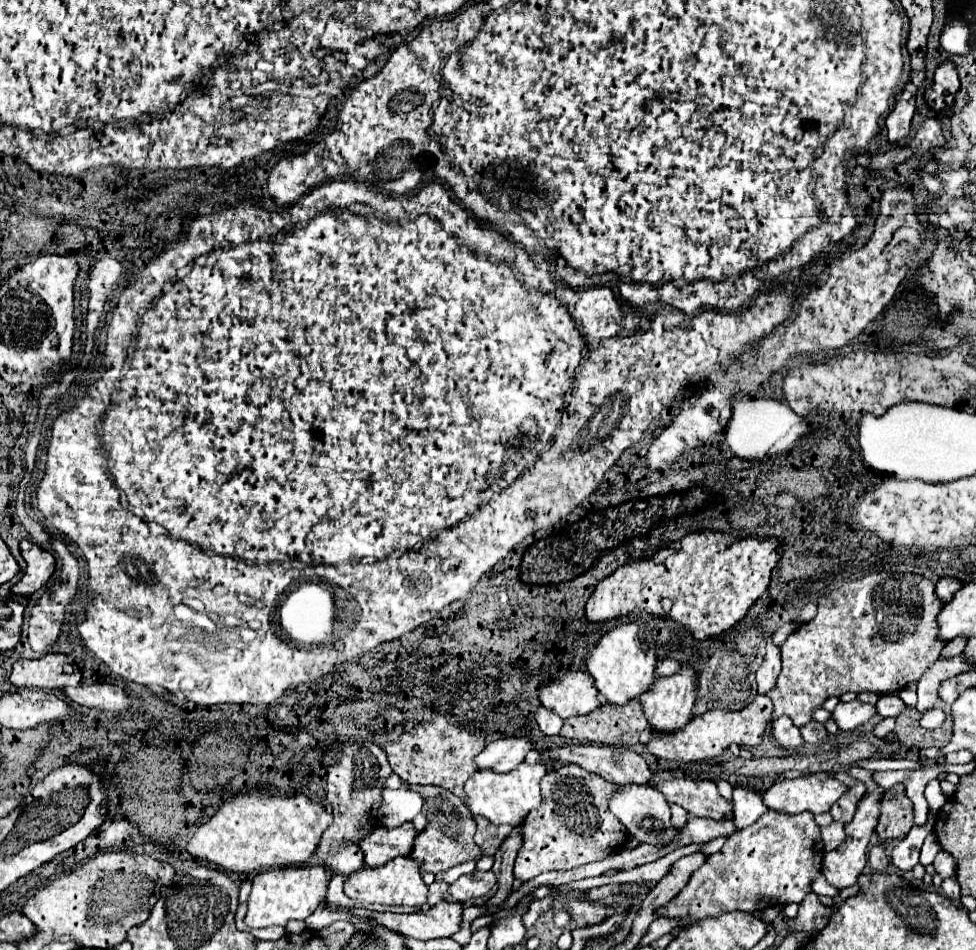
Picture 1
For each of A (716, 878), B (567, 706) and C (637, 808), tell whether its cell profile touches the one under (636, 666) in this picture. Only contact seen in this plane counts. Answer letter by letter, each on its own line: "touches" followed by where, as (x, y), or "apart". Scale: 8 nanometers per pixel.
A: apart
B: touches (593, 682)
C: apart

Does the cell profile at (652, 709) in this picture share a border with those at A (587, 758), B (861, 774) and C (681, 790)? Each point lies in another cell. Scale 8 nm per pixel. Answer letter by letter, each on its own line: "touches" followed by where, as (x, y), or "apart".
A: apart
B: apart
C: apart

